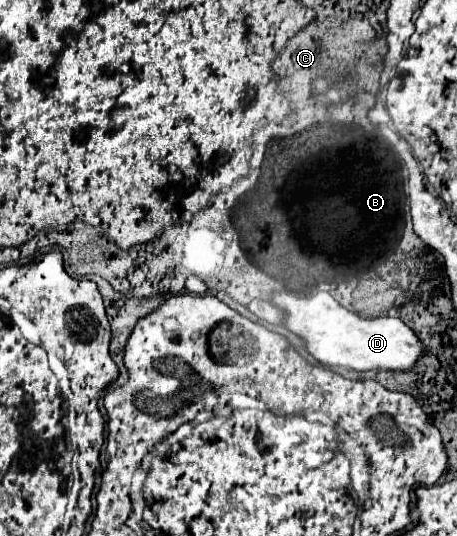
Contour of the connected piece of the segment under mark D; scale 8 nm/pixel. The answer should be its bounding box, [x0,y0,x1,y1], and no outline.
[271,293,423,371]

